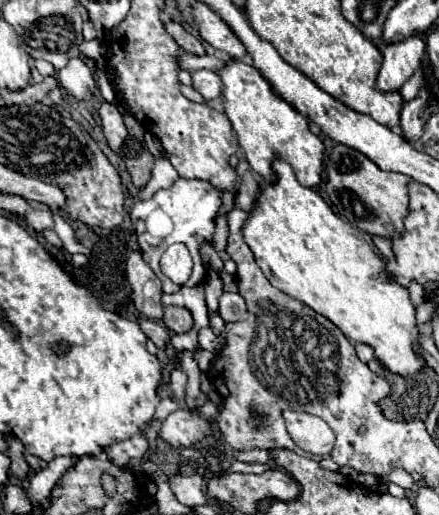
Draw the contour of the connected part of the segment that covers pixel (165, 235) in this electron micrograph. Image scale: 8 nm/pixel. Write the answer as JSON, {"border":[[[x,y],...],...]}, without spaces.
{"border":[[[179,178],[177,182],[173,182],[171,188],[159,190],[159,192],[153,194],[151,200],[137,202],[131,208],[131,222],[133,222],[135,234],[137,234],[139,250],[143,254],[143,260],[147,260],[147,264],[153,268],[157,278],[163,282],[163,292],[165,294],[175,294],[181,288],[181,286],[173,284],[159,270],[159,258],[167,250],[167,246],[171,246],[173,242],[183,242],[189,248],[189,252],[193,256],[193,262],[195,262],[193,274],[185,282],[185,286],[199,286],[203,282],[207,270],[205,270],[205,264],[201,262],[199,246],[205,244],[205,242],[211,242],[213,230],[215,230],[215,216],[217,216],[219,206],[221,206],[221,194],[209,182]]]}

